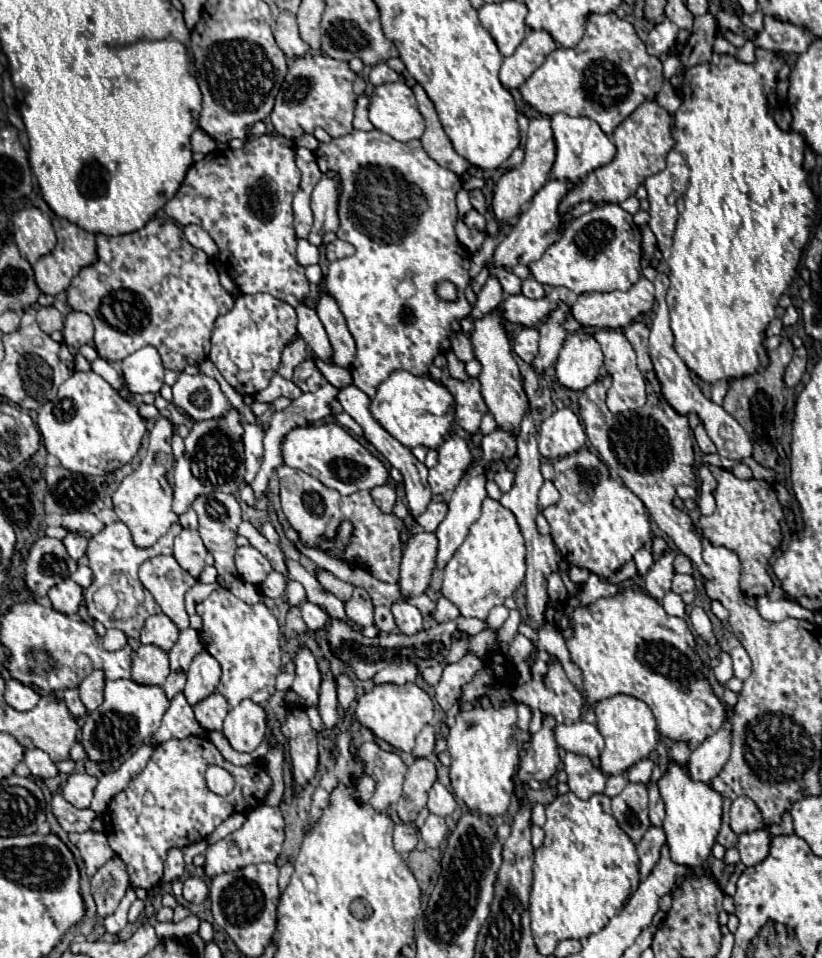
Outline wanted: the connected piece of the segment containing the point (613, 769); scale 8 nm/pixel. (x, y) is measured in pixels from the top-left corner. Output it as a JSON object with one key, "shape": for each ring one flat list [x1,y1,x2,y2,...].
{"shape":[[615,694,611,698,605,698,593,706,593,712,597,716,597,728,605,738,605,750,599,758,599,768,605,774,621,774,629,766,633,766,637,760,649,756,649,752,655,748,659,740,657,722,651,712,651,708,629,694]]}

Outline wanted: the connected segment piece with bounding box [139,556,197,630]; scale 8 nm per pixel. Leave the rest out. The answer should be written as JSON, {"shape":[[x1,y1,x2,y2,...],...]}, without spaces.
{"shape":[[155,556,143,562,139,568,139,580,179,630,189,628,183,596,197,580,189,576,173,556]]}

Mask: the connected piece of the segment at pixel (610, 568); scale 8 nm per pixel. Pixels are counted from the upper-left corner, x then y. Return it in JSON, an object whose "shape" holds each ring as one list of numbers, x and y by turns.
{"shape":[[579,450,575,454,563,456,553,460,555,468,555,488,561,492,561,500,549,508,543,510,543,516,547,518,551,526,551,538,555,546,559,548,563,560,567,560,573,566,585,568,601,578,613,576,625,562,633,558,633,554,643,548,651,540,651,528,649,528,649,514,645,504,623,484,613,480,609,476,609,468,589,450]]}

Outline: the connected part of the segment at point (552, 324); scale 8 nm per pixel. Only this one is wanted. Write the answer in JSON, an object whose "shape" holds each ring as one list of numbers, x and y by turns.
{"shape":[[561,304,557,310,553,310,549,314,549,318,537,326,539,330,539,354,537,358,531,362,533,370,537,374,543,374,547,368,551,368,559,356,559,350,565,342,565,328,563,328,563,320,569,316,569,306]]}

